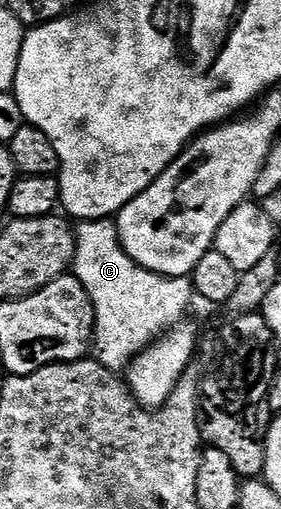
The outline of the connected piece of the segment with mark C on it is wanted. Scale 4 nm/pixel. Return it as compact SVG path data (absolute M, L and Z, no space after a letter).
M111 219L85 220L77 223L74 231L76 256L71 271L78 282L82 282L86 294L90 294L94 306L94 356L102 366L120 374L144 349L187 317L184 315L194 301L192 282L186 276L163 276L138 266L138 262L126 254Z

